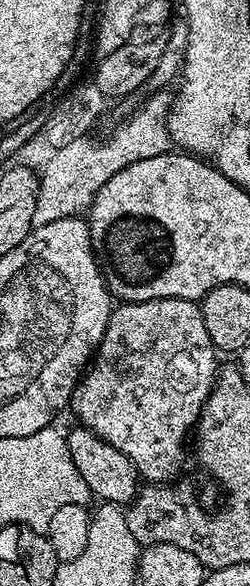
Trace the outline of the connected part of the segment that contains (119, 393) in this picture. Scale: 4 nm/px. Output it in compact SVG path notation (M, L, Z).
M151 299L150 301L126 301L118 304L113 314L107 319L107 331L103 331L103 339L99 343L96 354L88 366L87 372L77 382L77 388L71 398L71 410L78 417L80 424L93 432L96 437L102 437L115 451L123 451L127 459L135 466L138 474L149 483L169 483L181 473L185 465L185 436L194 432L197 420L201 418L201 412L205 406L209 393L213 390L213 378L219 368L219 351L211 343L211 335L207 335L207 327L203 324L203 315L198 302L187 299Z

